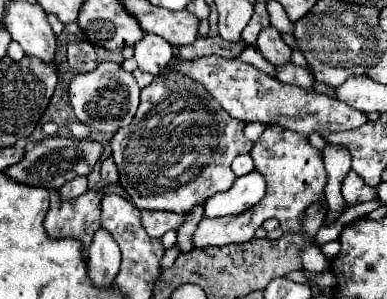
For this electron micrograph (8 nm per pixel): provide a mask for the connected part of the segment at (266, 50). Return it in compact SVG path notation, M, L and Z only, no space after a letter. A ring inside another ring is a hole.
M268 27L264 29L264 33L260 33L258 49L262 57L274 67L284 67L292 61L292 49L282 41L280 33L274 27Z

